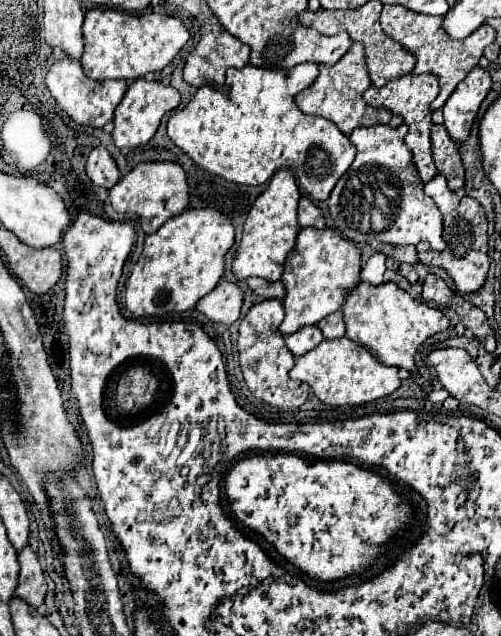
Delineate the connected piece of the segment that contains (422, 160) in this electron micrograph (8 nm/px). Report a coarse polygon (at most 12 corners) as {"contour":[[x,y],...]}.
{"contour":[[432,73],[402,75],[364,91],[364,101],[404,117],[406,145],[424,183],[436,177]]}

